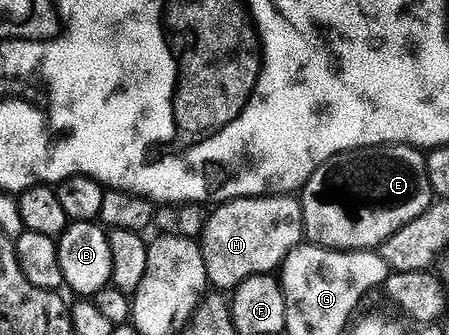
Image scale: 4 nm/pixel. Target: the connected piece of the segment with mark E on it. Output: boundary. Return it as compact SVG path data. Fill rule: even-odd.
M380 144L378 148L354 148L352 152L338 152L307 179L301 189L301 203L303 230L312 245L341 252L378 249L406 224L425 215L432 205L427 156L409 144ZM343 164L359 164L359 173L355 176L354 170L343 168Z

